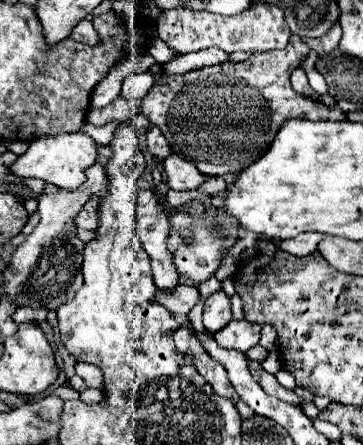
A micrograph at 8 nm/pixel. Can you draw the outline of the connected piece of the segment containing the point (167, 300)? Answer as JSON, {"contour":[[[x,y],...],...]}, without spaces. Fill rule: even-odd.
{"contour":[[[178,286],[174,288],[174,292],[166,294],[166,292],[156,292],[156,300],[160,304],[164,304],[174,316],[182,316],[186,318],[188,312],[194,308],[194,304],[200,300],[200,292],[196,286]]]}

